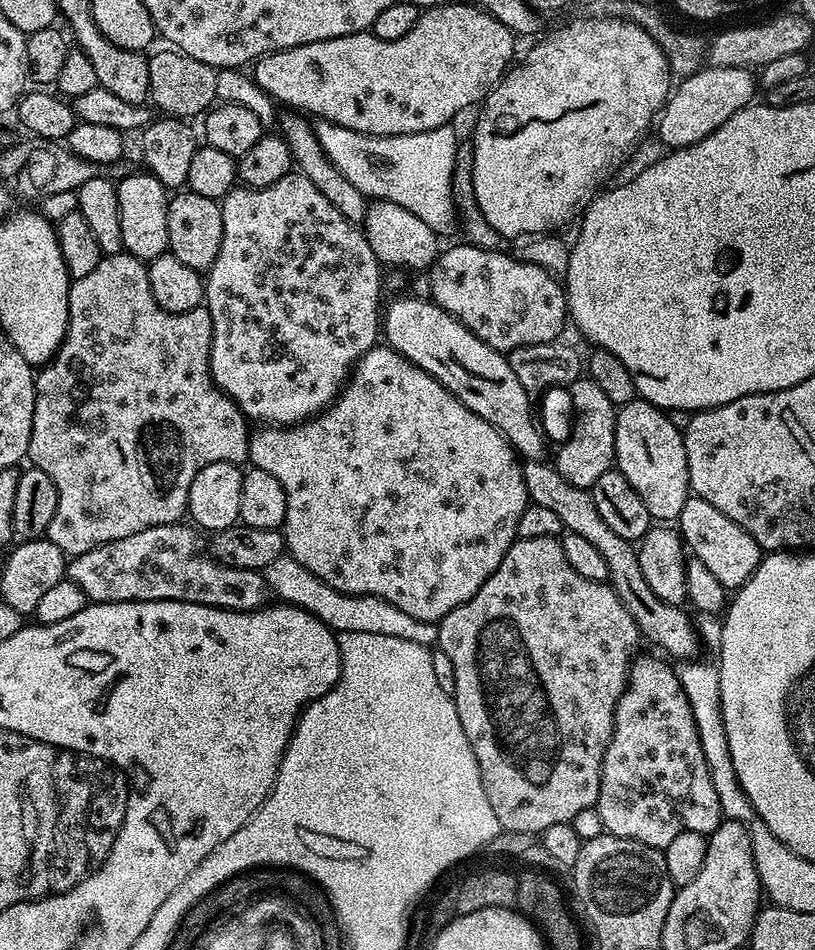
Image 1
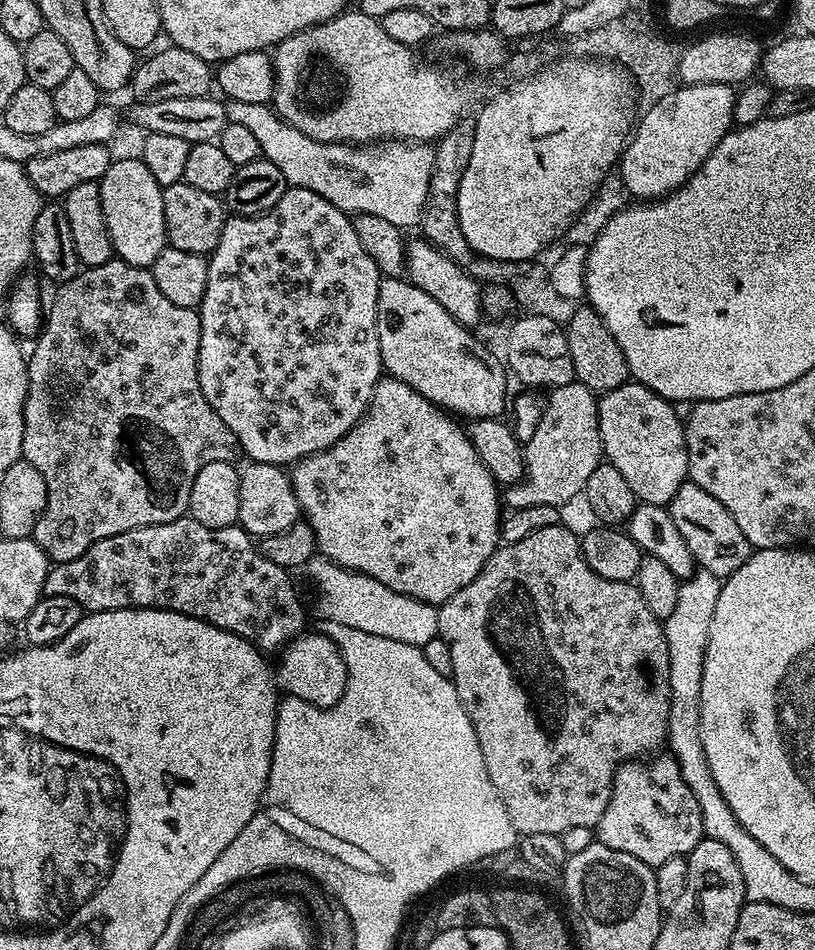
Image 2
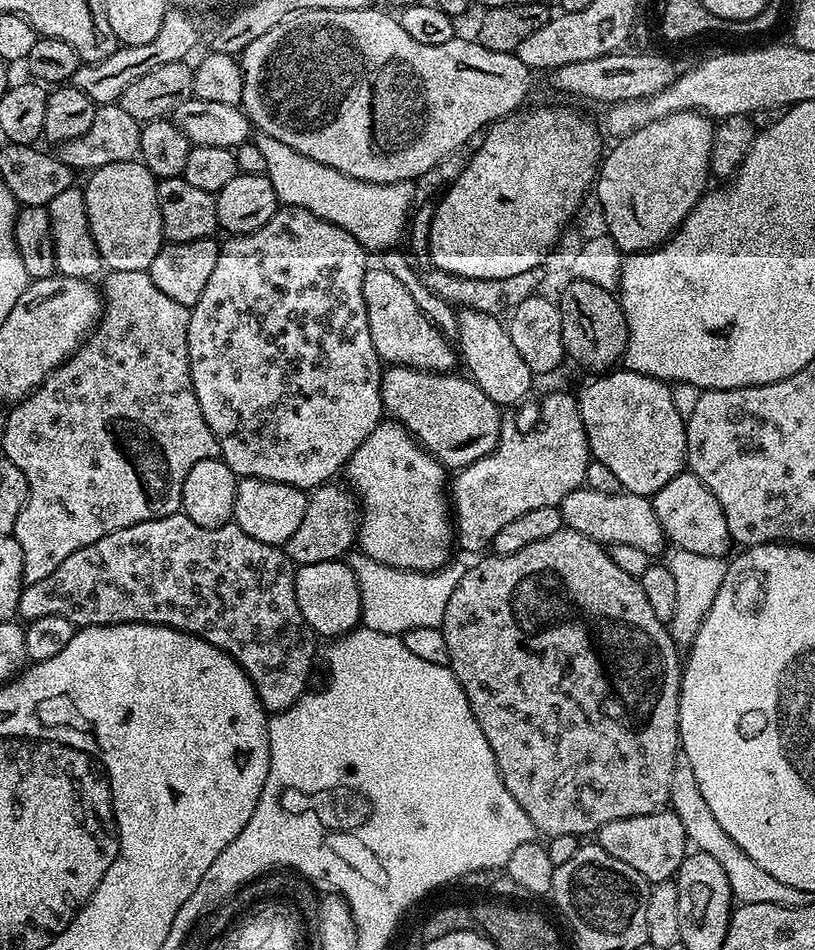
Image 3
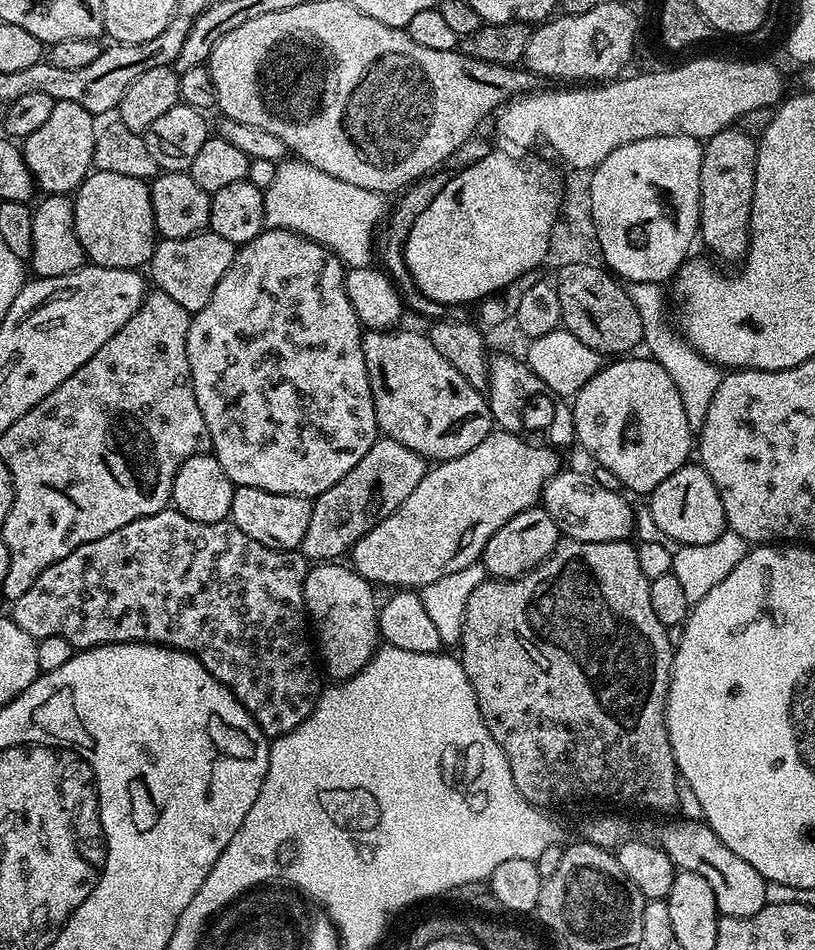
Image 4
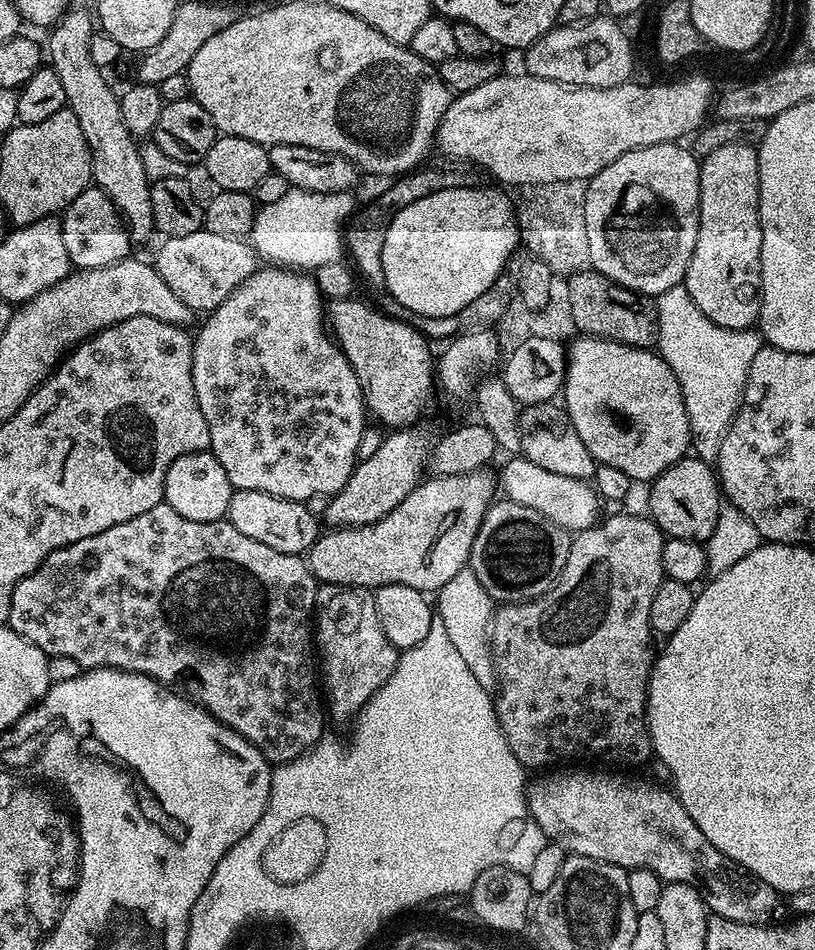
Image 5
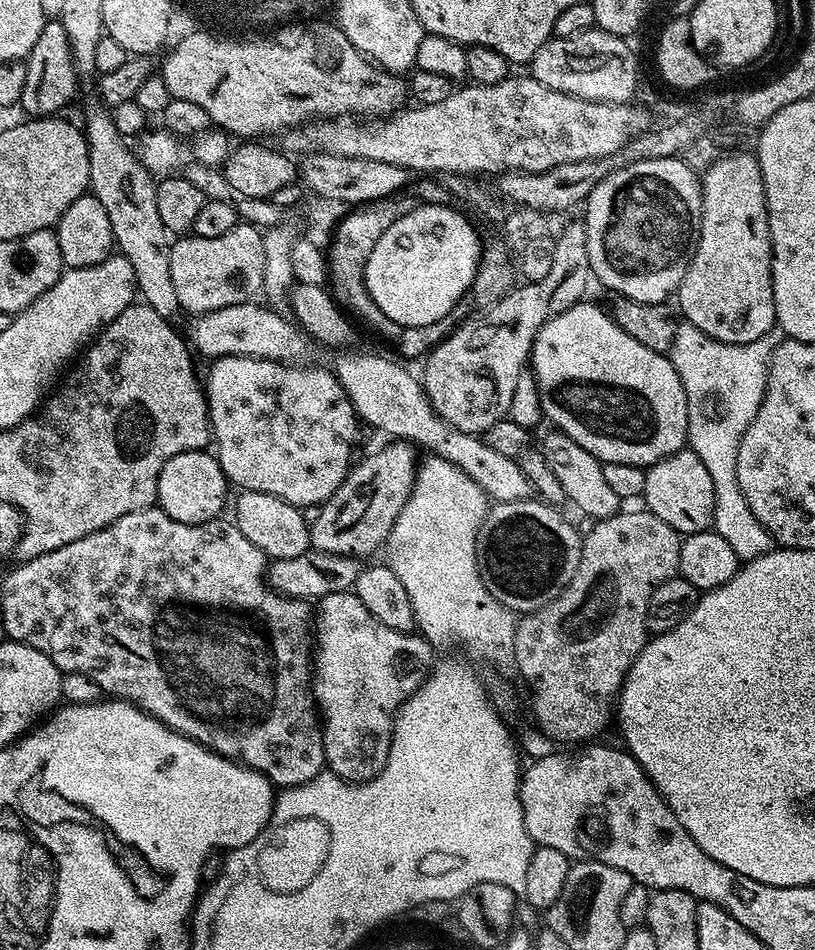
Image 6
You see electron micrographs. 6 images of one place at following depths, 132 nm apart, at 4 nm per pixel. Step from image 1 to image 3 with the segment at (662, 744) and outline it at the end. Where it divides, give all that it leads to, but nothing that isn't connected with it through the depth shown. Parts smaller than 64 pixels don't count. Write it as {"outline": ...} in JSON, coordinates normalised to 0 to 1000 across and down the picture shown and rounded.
{"outline":[[[823,853],[745,866],[731,877],[731,886],[750,902],[768,907],[771,912],[778,912],[778,916],[783,916],[783,920],[788,920],[796,932],[826,925],[847,896],[842,874],[829,856]]]}

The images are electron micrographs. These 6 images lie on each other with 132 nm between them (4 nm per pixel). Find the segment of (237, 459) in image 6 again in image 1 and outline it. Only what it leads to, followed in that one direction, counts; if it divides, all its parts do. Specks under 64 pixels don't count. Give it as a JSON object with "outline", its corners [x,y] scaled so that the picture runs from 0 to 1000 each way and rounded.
{"outline":[[[355,183],[341,187],[336,196],[302,198],[291,196],[275,205],[272,221],[272,263],[263,272],[263,280],[253,287],[253,323],[260,336],[260,367],[258,368],[258,389],[260,400],[294,428],[306,443],[319,448],[357,448],[371,446],[407,426],[417,415],[417,409],[427,402],[438,381],[455,366],[463,365],[469,349],[469,319],[466,320],[466,273],[454,263],[454,255],[438,237],[429,235],[380,192],[380,187],[367,183]]]}

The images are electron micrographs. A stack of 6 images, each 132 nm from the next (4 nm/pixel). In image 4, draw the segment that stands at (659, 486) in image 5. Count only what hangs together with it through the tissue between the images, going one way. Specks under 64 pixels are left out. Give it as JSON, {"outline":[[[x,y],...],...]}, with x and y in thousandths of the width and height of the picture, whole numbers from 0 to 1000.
{"outline":[[[845,486],[827,495],[827,499],[817,503],[817,507],[812,507],[800,517],[798,526],[800,547],[811,560],[806,561],[821,569],[831,568],[831,574],[861,575],[866,571],[876,571],[876,566],[891,559],[886,524],[876,507],[871,507],[871,499],[866,499],[866,495],[858,487]]]}

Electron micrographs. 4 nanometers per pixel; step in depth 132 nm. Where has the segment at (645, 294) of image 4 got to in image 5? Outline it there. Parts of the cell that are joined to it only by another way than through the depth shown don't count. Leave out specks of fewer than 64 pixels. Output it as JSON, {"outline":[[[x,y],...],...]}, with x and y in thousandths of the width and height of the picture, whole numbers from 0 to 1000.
{"outline":[[[838,297],[822,301],[810,312],[804,313],[807,331],[807,356],[804,369],[822,385],[827,398],[832,398],[832,406],[837,411],[837,419],[842,423],[842,440],[849,454],[848,471],[854,472],[853,479],[858,483],[876,486],[881,482],[881,474],[886,469],[886,461],[891,461],[891,453],[898,447],[908,422],[913,420],[913,407],[918,401],[918,386],[925,381],[925,373],[935,365],[931,348],[917,345],[892,345],[881,343],[881,339],[871,339],[856,322],[852,322],[852,314],[847,314],[847,305],[842,305]]]}

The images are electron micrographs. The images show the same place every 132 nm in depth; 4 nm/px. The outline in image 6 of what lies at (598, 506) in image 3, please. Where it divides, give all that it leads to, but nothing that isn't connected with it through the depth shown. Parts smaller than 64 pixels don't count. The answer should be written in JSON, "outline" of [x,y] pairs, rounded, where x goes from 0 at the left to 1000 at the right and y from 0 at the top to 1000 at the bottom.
{"outline":[[[422,368],[409,383],[405,383],[406,391],[411,392],[415,402],[425,411],[427,421],[434,427],[438,439],[447,442],[456,451],[463,451],[466,455],[472,455],[476,461],[498,463],[502,466],[513,468],[517,473],[526,472],[524,475],[531,480],[540,480],[545,484],[551,484],[557,491],[571,497],[605,527],[617,528],[620,526],[645,526],[654,521],[654,515],[649,509],[645,500],[642,499],[634,485],[621,478],[611,478],[588,458],[578,455],[568,455],[558,448],[541,440],[525,416],[520,413],[519,403],[510,400],[494,387],[494,382],[485,383],[481,379],[475,379],[471,375],[454,375],[449,371],[432,371],[437,368]]]}

